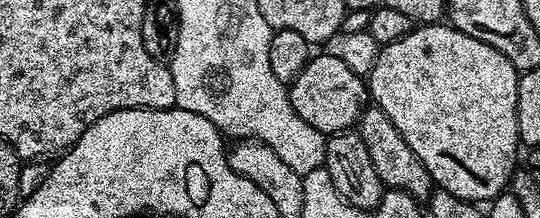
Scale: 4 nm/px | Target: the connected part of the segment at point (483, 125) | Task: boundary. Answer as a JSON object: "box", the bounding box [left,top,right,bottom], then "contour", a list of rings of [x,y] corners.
{"box":[367,23,518,202],"contour":[[[448,23],[414,27],[399,42],[384,45],[367,77],[372,103],[395,122],[407,146],[427,166],[434,185],[457,198],[472,202],[492,202],[506,191],[518,167],[517,148],[517,67],[495,46],[471,38]]]}

